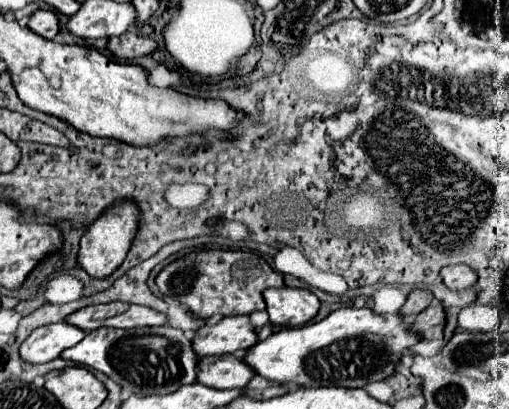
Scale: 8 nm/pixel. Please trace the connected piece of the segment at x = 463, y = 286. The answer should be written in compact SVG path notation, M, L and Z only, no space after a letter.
M457 264L457 266L447 266L441 270L441 278L443 278L443 284L451 290L467 290L471 288L475 282L477 282L477 274L465 266L465 264Z

